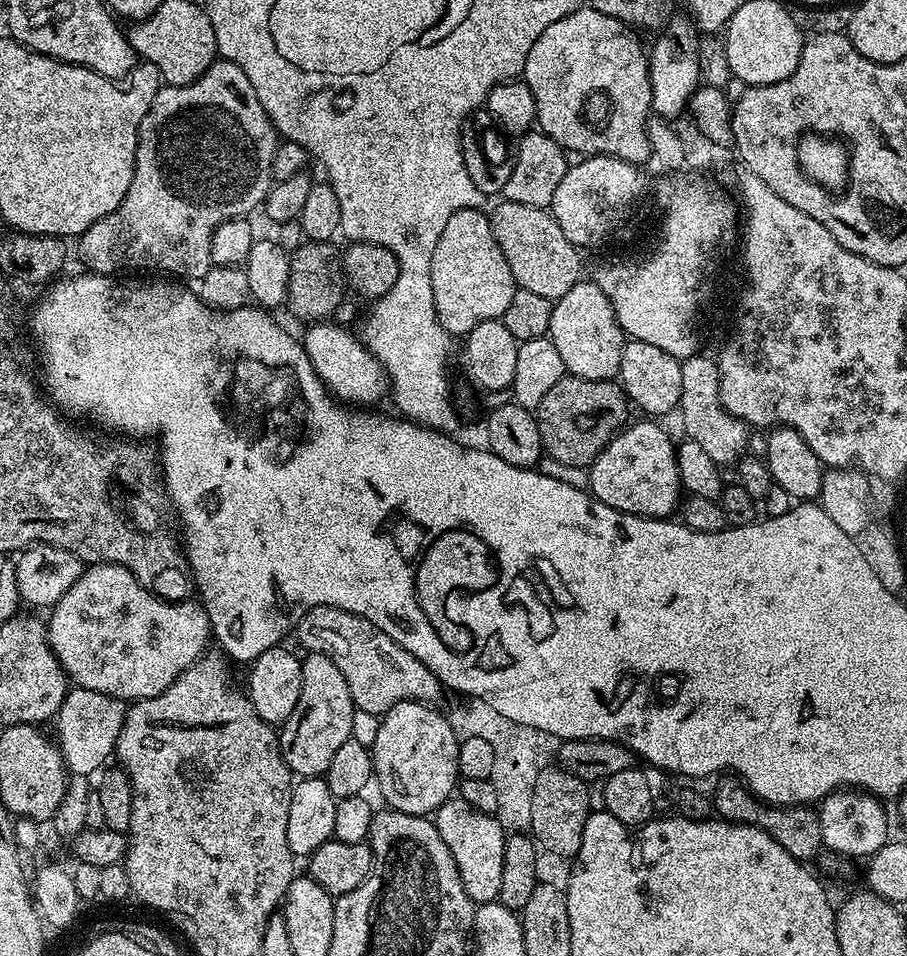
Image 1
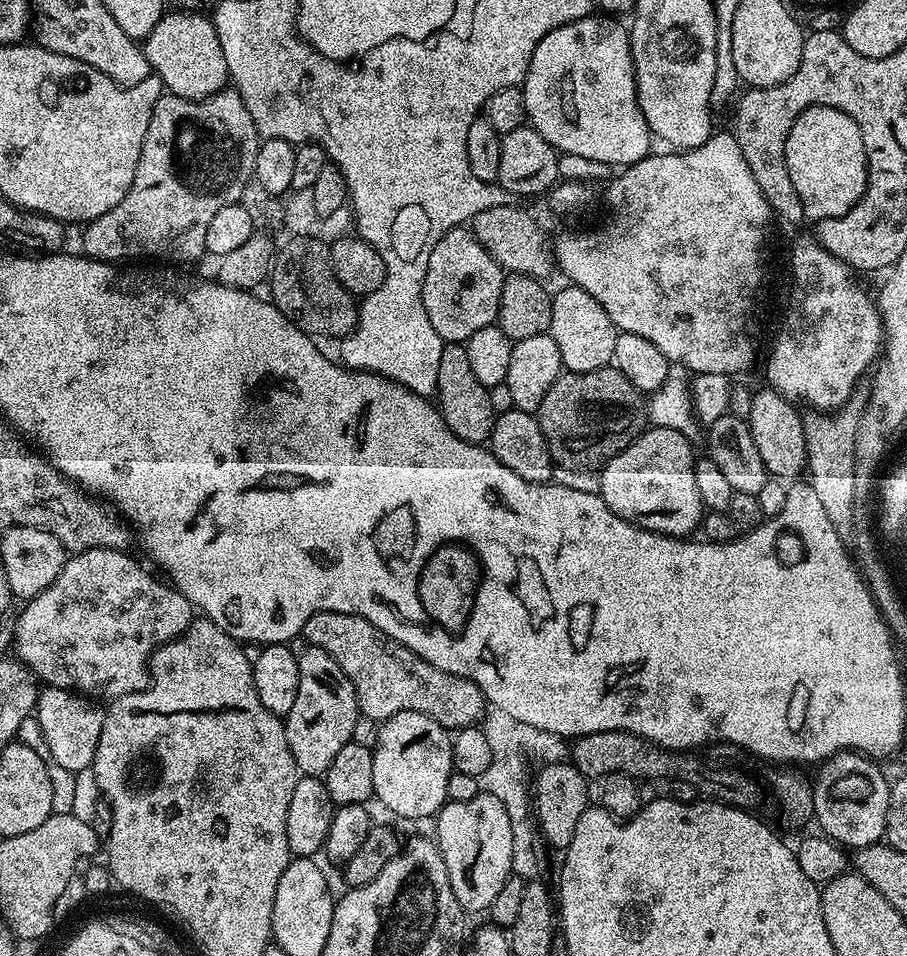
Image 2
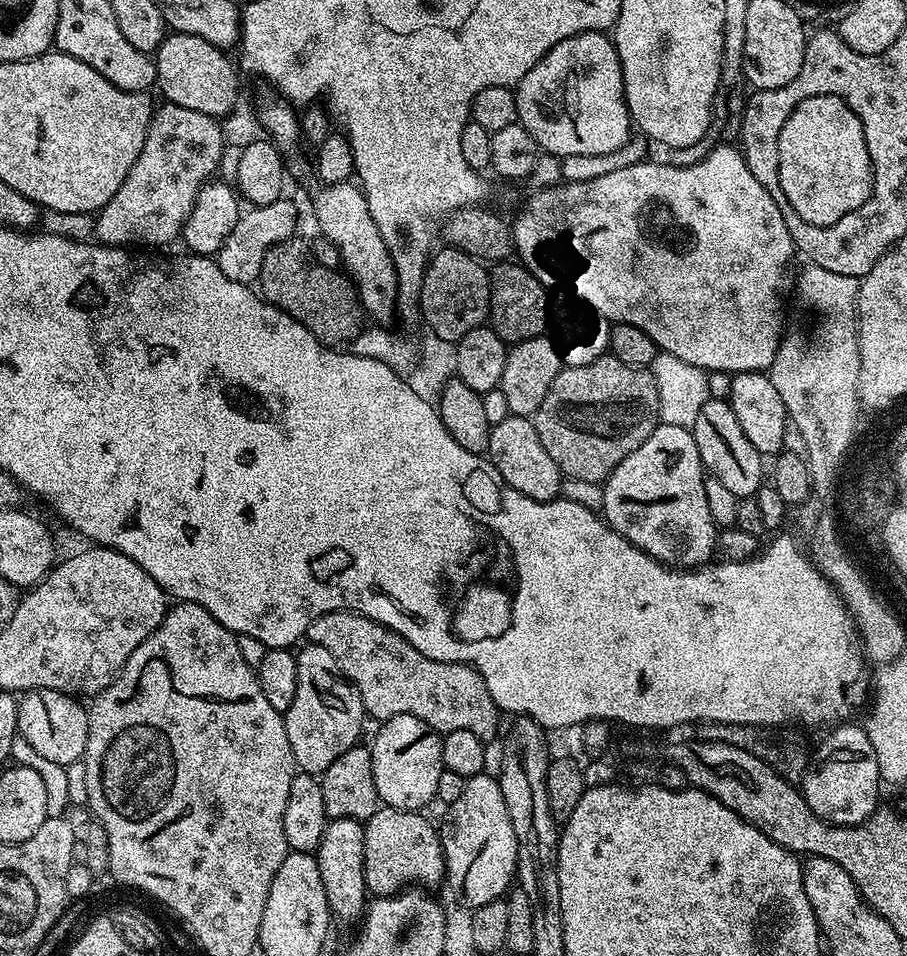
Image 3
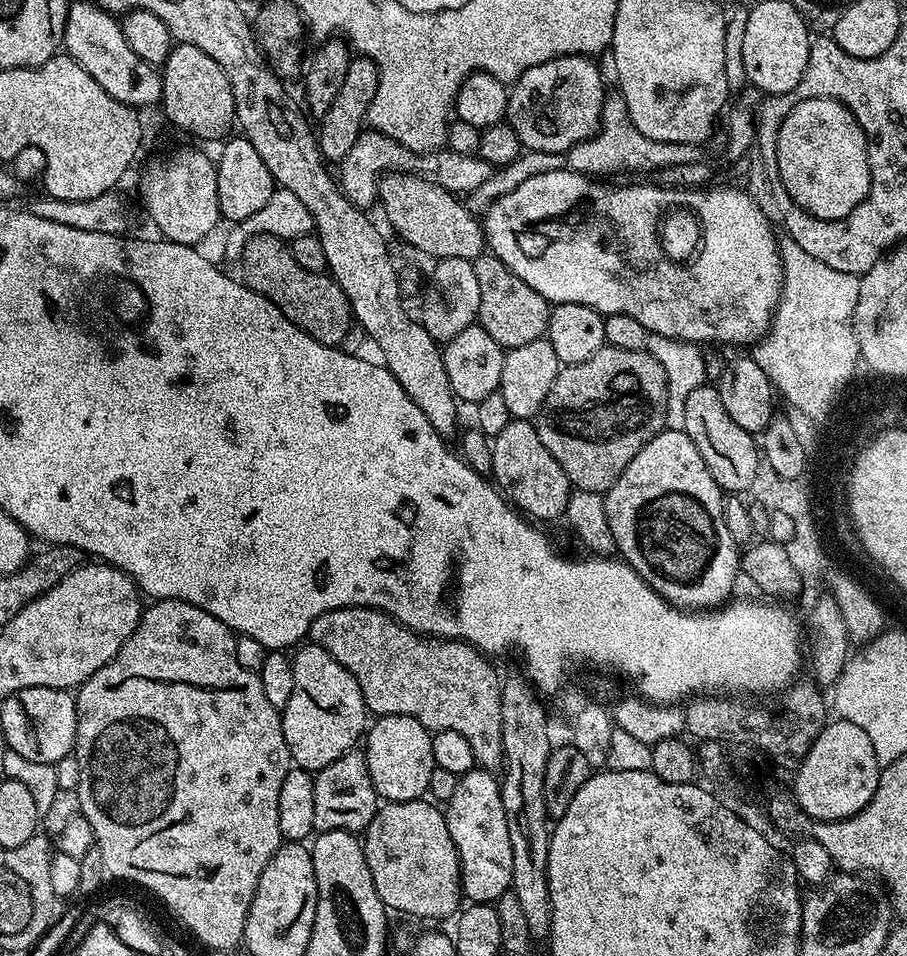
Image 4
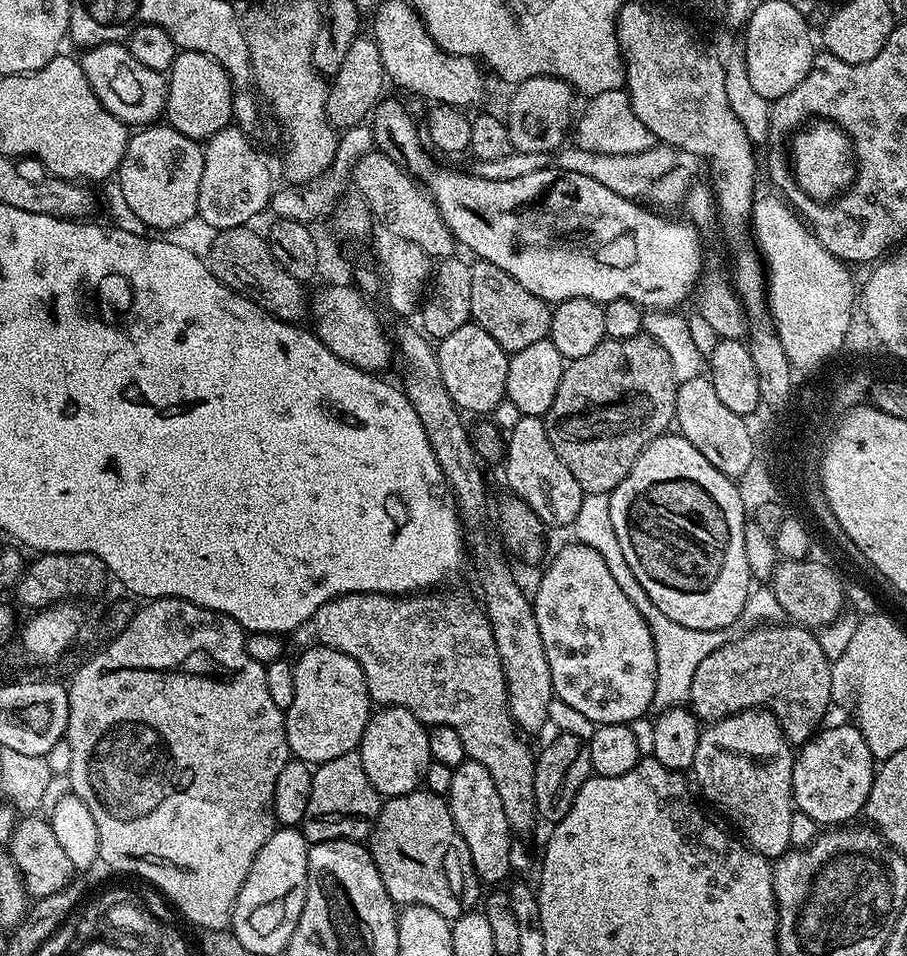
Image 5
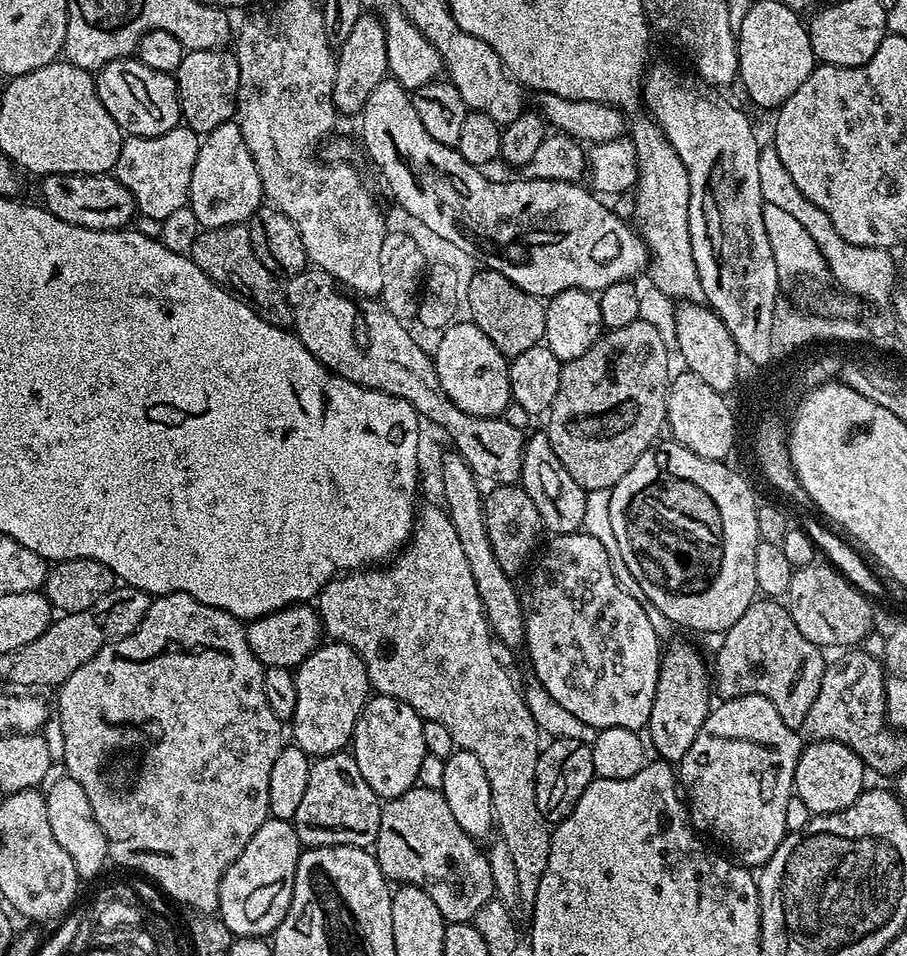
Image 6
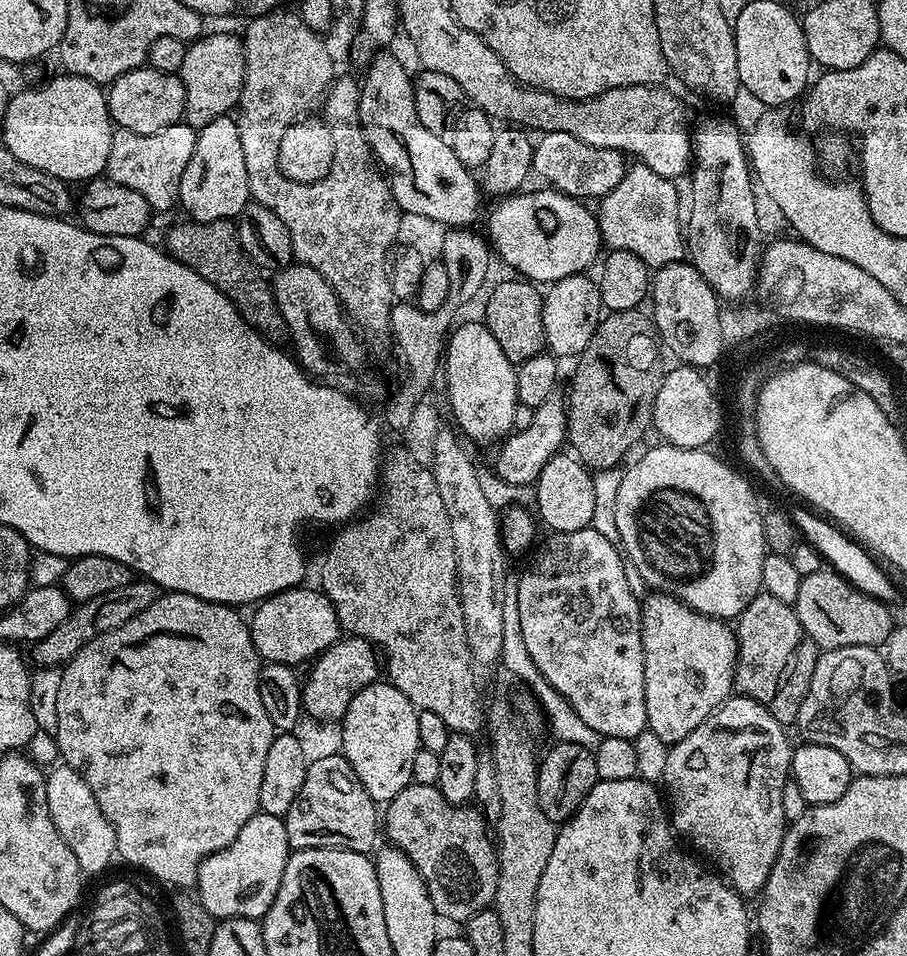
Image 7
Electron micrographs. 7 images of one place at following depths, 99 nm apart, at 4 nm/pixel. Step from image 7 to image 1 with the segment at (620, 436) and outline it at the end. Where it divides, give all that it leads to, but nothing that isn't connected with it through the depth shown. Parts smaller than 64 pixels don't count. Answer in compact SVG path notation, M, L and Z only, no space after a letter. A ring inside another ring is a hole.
M566 374L534 409L545 453L566 466L588 468L596 456L629 423L630 401L616 380L587 380Z

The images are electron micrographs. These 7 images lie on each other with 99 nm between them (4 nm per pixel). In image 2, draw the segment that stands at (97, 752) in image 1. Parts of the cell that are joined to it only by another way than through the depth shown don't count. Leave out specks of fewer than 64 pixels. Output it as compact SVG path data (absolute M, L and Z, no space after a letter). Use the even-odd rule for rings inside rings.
M45 687L36 700L34 713L41 724L42 734L49 747L47 755L51 763L65 767L74 773L91 768L94 754L102 738L104 712L96 709L91 699L77 694L67 688Z

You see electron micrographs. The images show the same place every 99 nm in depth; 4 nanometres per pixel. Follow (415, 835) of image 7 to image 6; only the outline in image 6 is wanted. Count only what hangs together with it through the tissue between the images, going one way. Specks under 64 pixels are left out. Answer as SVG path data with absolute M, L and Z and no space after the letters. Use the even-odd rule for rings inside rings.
M417 786L406 790L406 794L395 796L381 807L374 855L382 874L389 881L413 884L430 894L430 898L434 898L434 906L438 906L449 924L471 922L474 914L478 914L478 910L482 910L482 906L493 899L494 878L490 878L490 862L485 849L480 847L477 841L466 834L466 830L462 830L462 826L458 826L454 814L450 814L450 806L446 806L443 792Z

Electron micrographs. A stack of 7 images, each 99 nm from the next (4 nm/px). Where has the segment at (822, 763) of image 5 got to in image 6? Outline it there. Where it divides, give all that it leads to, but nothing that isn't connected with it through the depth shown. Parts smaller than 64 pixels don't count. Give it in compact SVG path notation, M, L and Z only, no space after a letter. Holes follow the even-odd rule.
M813 740L803 745L798 766L794 770L794 794L806 802L813 814L825 816L838 810L846 810L865 791L864 763L850 750L848 744L833 740Z

